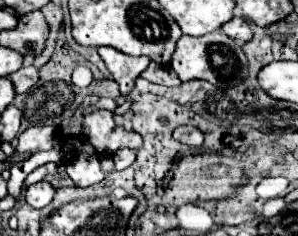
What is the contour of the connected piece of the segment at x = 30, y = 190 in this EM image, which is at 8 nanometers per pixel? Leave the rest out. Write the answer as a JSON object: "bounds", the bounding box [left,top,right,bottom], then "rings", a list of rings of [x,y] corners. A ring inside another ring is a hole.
{"bounds":[24,182,54,208],"rings":[[[38,182],[38,184],[32,184],[32,186],[28,186],[26,188],[26,192],[24,192],[24,200],[32,206],[32,208],[44,208],[44,206],[48,206],[50,202],[52,202],[52,198],[54,198],[54,188],[48,184],[48,182]]]}

